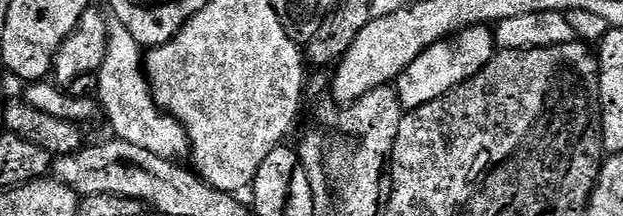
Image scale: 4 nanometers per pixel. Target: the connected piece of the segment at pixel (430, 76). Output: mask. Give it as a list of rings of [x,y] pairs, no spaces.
[[[482,26],[461,30],[459,34],[426,48],[426,52],[422,52],[422,56],[418,56],[418,60],[414,60],[414,64],[410,64],[394,83],[401,107],[405,111],[417,110],[422,104],[430,104],[430,100],[438,100],[438,96],[473,78],[497,50],[493,31]]]

